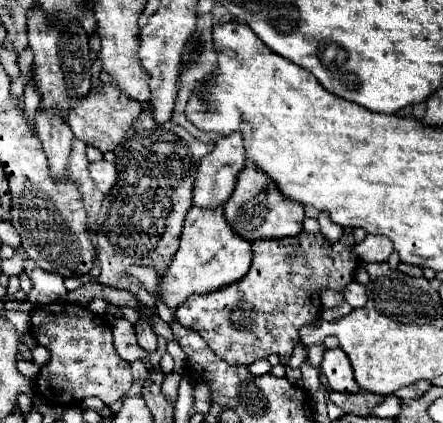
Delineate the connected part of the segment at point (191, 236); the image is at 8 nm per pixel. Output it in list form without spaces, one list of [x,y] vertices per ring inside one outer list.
[[[191,207],[183,231],[181,231],[181,245],[175,253],[161,287],[167,307],[175,309],[193,293],[211,293],[217,291],[237,279],[241,279],[251,267],[251,243],[241,239],[229,223],[223,219],[223,209],[215,207],[213,211],[201,211],[201,207]]]

